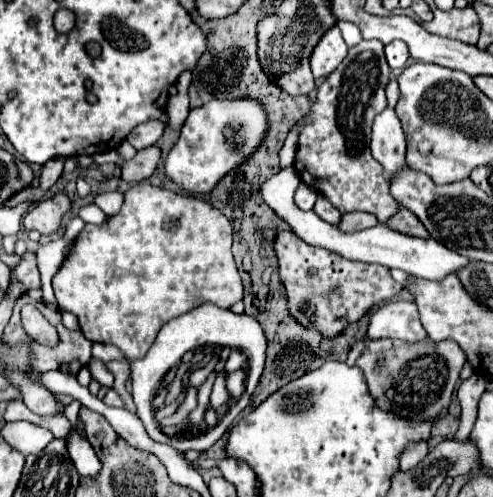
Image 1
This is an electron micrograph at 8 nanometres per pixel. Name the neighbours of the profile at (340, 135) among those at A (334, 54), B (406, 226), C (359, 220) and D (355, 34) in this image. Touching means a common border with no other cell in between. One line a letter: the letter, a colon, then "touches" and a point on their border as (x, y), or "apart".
A: touches (340, 63)
B: touches (392, 215)
C: touches (363, 211)
D: touches (355, 44)

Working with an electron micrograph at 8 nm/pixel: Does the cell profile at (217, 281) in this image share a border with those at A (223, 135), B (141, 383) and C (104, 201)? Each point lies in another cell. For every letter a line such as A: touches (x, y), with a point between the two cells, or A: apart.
A: touches (196, 194)
B: touches (158, 331)
C: touches (120, 207)

